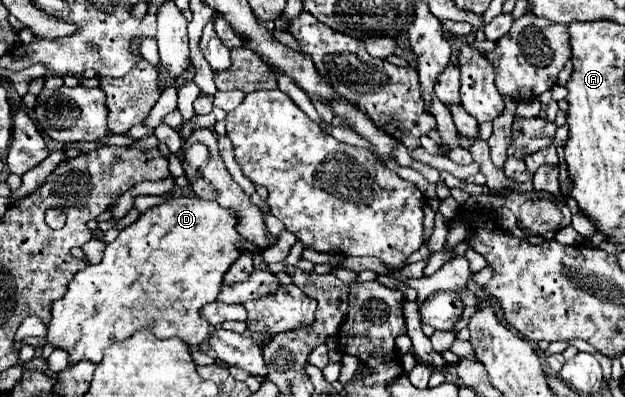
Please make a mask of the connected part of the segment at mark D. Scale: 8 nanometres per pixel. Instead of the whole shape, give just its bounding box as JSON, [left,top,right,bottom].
[23,195,257,365]

